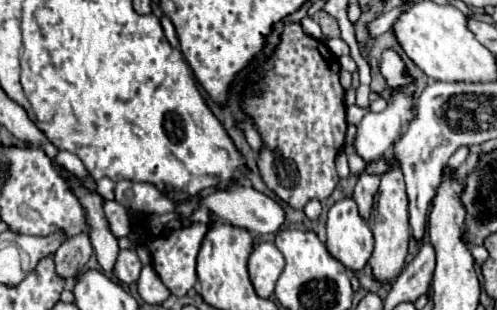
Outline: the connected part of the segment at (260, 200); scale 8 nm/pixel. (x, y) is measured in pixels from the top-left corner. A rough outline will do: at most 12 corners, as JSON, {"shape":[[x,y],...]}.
{"shape":[[252,185],[202,201],[218,219],[252,235],[276,233],[284,209]]}

